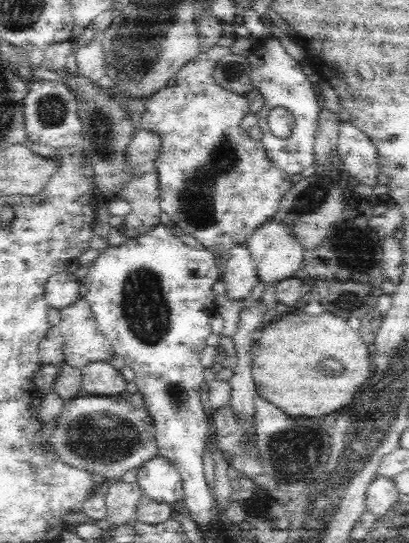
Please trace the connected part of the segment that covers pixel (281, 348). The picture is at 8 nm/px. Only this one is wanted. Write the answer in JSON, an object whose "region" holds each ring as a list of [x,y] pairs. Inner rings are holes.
{"region":[[[276,309],[256,337],[251,371],[257,393],[268,402],[274,402],[283,414],[312,418],[343,411],[349,407],[346,404],[356,400],[354,394],[370,382],[372,351],[368,352],[364,339],[336,314],[323,312],[312,316],[302,311],[280,315]],[[320,362],[340,373],[322,374]]]}

